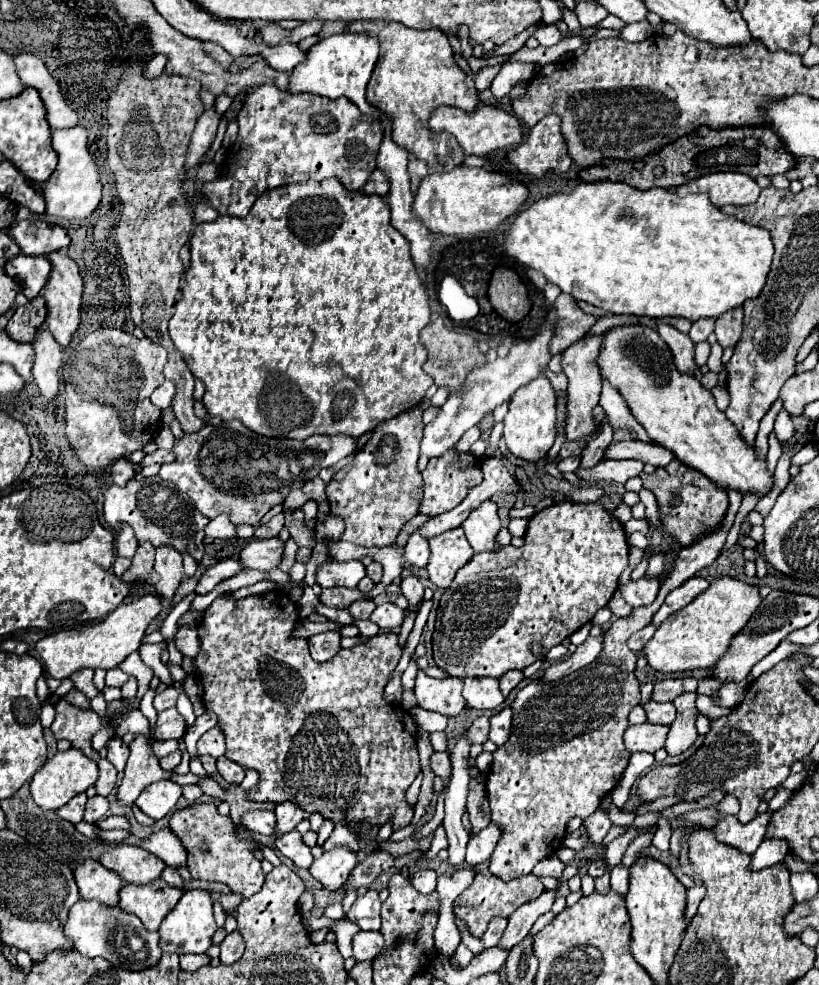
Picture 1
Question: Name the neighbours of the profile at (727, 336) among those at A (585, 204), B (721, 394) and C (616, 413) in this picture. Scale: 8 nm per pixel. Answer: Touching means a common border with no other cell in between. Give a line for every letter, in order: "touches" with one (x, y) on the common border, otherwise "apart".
A: touches (728, 311)
B: apart
C: apart

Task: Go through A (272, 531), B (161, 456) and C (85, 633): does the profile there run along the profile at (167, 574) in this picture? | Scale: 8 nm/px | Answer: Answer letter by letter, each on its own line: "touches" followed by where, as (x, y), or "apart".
A: apart
B: apart
C: touches (158, 594)

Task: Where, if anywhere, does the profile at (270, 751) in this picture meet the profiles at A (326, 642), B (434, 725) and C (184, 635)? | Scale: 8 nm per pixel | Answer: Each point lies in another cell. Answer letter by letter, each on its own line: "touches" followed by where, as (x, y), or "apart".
A: touches (313, 658)
B: touches (413, 719)
C: touches (199, 641)

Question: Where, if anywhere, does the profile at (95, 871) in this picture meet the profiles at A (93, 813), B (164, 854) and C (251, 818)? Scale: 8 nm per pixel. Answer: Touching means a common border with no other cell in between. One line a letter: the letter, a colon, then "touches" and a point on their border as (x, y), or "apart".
A: apart
B: apart
C: apart

